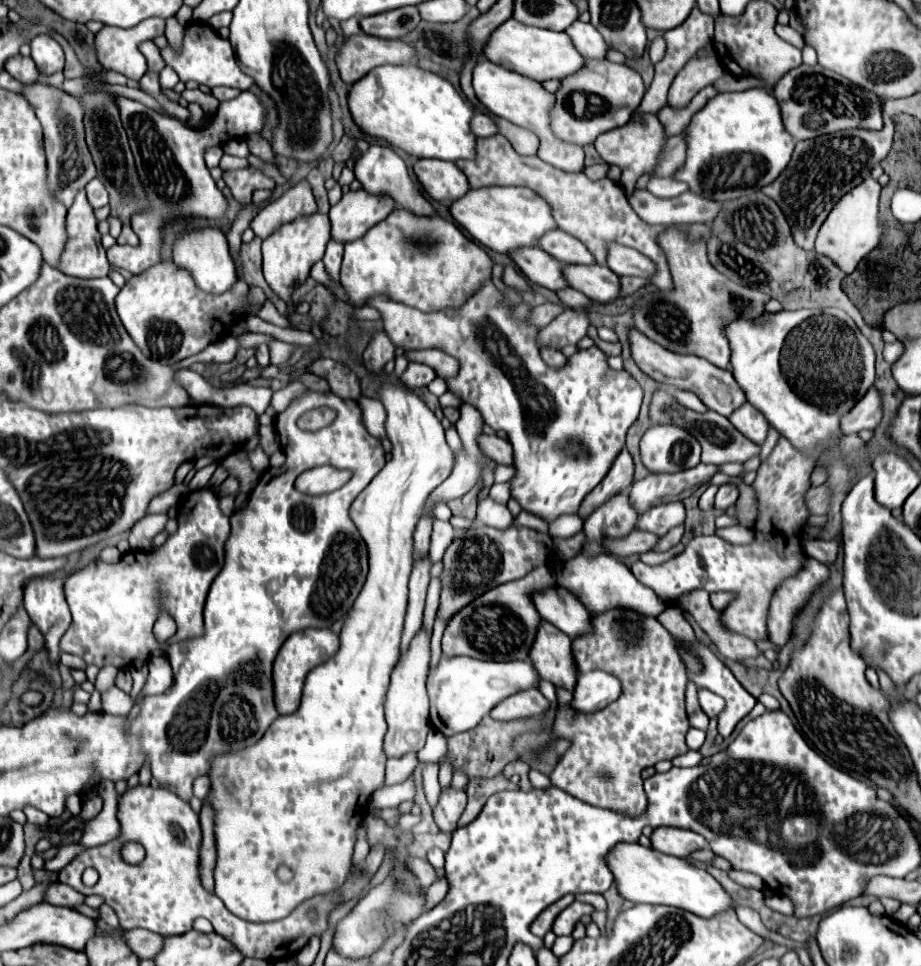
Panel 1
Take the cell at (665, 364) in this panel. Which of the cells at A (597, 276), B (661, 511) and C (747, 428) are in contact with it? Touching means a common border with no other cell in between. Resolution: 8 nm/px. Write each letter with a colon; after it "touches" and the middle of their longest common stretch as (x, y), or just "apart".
A: apart
B: apart
C: touches (736, 408)

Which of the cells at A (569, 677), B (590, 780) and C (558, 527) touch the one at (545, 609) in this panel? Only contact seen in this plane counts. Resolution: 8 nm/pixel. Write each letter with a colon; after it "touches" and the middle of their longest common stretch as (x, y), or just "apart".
A: touches (558, 628)
B: touches (589, 633)
C: apart

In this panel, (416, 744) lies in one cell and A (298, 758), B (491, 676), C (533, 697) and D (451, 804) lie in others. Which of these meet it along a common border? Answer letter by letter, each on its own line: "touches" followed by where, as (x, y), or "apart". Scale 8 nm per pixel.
A: touches (383, 707)
B: touches (428, 699)
C: apart
D: apart

